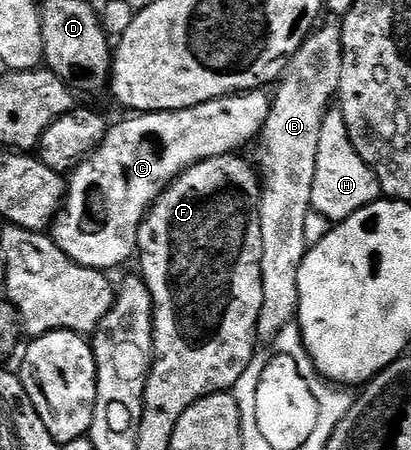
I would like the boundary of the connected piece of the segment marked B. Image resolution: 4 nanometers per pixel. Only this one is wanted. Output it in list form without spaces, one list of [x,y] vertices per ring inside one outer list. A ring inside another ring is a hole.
[[[335,24],[314,30],[286,65],[272,98],[269,118],[263,125],[265,187],[262,186],[258,204],[262,233],[262,309],[256,333],[260,342],[271,343],[298,314],[300,267],[309,248],[305,221],[313,211],[317,149],[328,105],[338,96],[343,66],[342,28]]]

